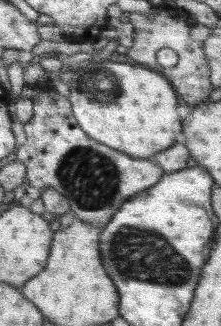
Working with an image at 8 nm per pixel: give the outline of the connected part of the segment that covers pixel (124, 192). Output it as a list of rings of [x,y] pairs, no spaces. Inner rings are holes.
[[[55,88],[41,89],[38,92],[39,96],[33,100],[33,116],[24,123],[25,141],[19,146],[16,154],[16,159],[25,164],[26,178],[31,187],[40,191],[47,188],[56,189],[70,203],[70,210],[77,219],[102,228],[103,225],[109,224],[113,213],[122,207],[131,195],[153,187],[162,179],[164,169],[150,158],[131,157],[89,137],[76,122],[67,96],[57,95]]]

